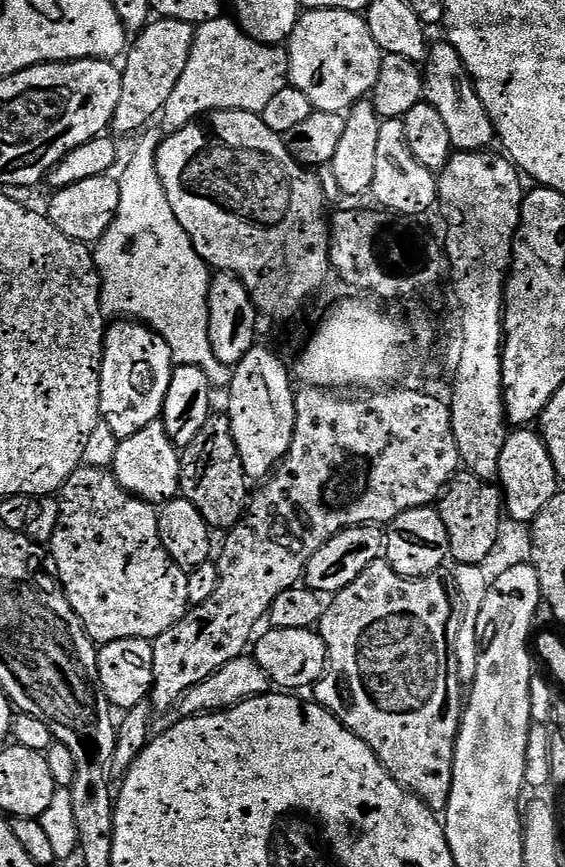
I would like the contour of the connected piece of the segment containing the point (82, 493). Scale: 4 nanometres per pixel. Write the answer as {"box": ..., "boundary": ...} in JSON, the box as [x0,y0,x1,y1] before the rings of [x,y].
{"box":[50,466,190,646],"boundary":[[[81,466],[76,469],[74,474],[70,474],[70,478],[65,482],[64,487],[58,493],[58,501],[60,504],[60,517],[58,518],[57,530],[50,543],[52,550],[52,560],[56,563],[54,567],[55,575],[60,581],[60,585],[64,588],[64,593],[68,596],[70,606],[76,611],[78,619],[84,624],[84,628],[88,633],[89,639],[95,641],[97,645],[103,646],[114,642],[115,640],[147,640],[149,642],[156,639],[166,630],[170,630],[170,626],[174,626],[180,621],[185,614],[190,611],[190,597],[188,595],[189,573],[181,568],[179,564],[173,560],[165,548],[162,538],[160,537],[160,517],[157,509],[153,507],[149,501],[141,500],[139,496],[132,495],[116,481],[115,476],[107,467],[104,468],[88,468],[89,466]]]}

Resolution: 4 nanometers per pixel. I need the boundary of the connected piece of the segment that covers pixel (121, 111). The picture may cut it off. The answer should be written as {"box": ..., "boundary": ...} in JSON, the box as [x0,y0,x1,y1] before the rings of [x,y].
{"box":[110,18,196,137],"boundary":[[[156,18],[131,41],[126,59],[123,61],[125,64],[122,64],[124,73],[122,98],[118,102],[118,110],[110,125],[111,131],[117,137],[128,136],[131,132],[146,127],[152,119],[155,121],[161,115],[170,94],[173,93],[179,78],[185,73],[187,63],[190,62],[196,31],[193,25],[181,20]]]}

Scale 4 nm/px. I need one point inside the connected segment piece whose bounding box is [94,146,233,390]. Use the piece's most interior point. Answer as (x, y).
(149, 271)

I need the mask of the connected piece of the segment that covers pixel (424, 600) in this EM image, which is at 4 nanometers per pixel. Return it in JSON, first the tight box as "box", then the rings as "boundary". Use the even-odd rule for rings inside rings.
{"box":[314,559,463,810],"boundary":[[[387,559],[375,560],[350,586],[346,586],[341,592],[331,597],[330,603],[324,609],[324,617],[321,618],[318,631],[320,637],[326,642],[328,651],[328,670],[324,677],[314,686],[315,703],[327,708],[337,720],[344,723],[351,732],[375,752],[375,756],[382,762],[385,770],[395,778],[399,784],[410,792],[415,793],[417,799],[423,801],[428,808],[438,810],[448,804],[449,790],[452,788],[452,764],[453,750],[456,745],[456,735],[460,732],[460,718],[462,715],[462,685],[459,680],[459,663],[456,658],[456,648],[452,642],[457,639],[457,628],[461,624],[461,608],[463,606],[462,596],[451,583],[443,584],[436,580],[435,575],[418,576],[409,578],[400,576],[388,563]]]}

